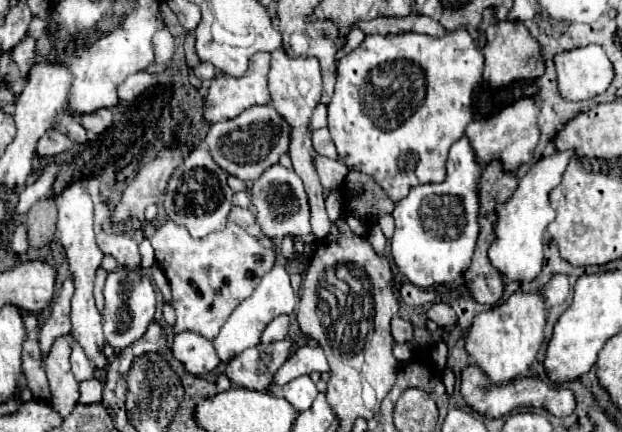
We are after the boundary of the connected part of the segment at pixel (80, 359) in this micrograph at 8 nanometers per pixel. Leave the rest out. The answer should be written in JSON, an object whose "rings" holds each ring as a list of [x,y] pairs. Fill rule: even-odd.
{"rings":[[[72,341],[72,355],[70,355],[70,363],[72,363],[72,373],[76,375],[78,381],[86,381],[94,375],[94,367],[90,365],[90,359],[82,353],[82,347]]]}

